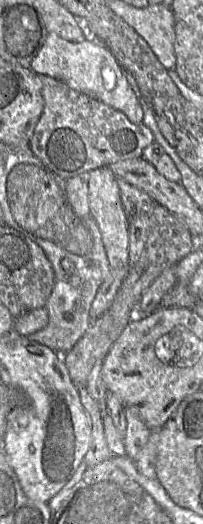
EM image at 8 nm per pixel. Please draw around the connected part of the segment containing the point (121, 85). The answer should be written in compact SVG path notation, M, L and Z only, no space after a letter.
M49 32L41 49L31 61L30 68L35 74L56 78L71 89L122 112L134 124L143 124L142 108L125 78L124 69L109 49L93 38L71 42Z

